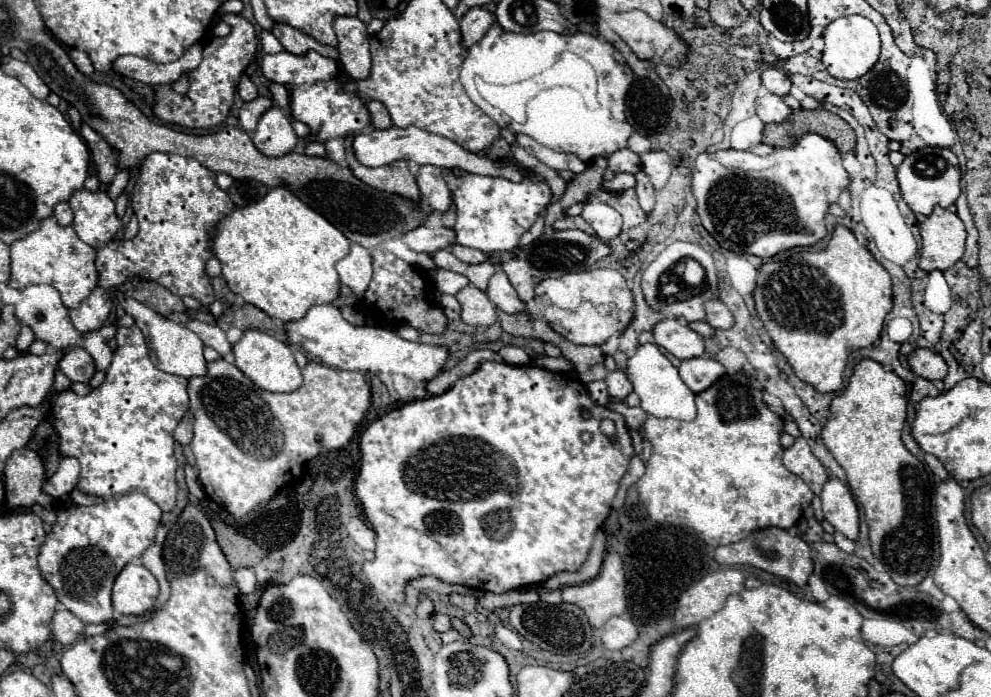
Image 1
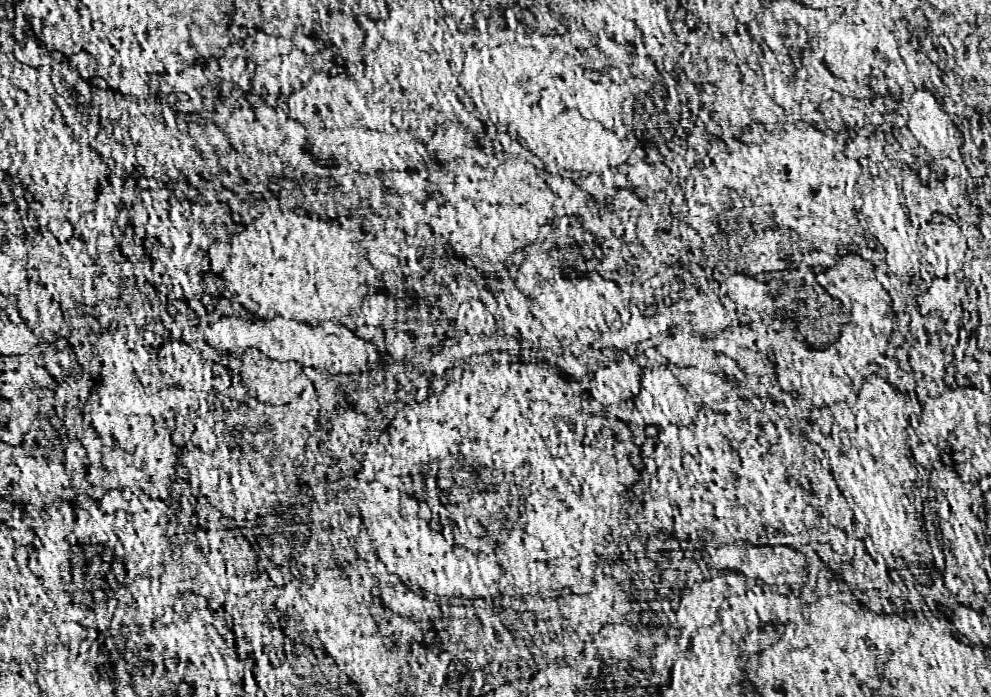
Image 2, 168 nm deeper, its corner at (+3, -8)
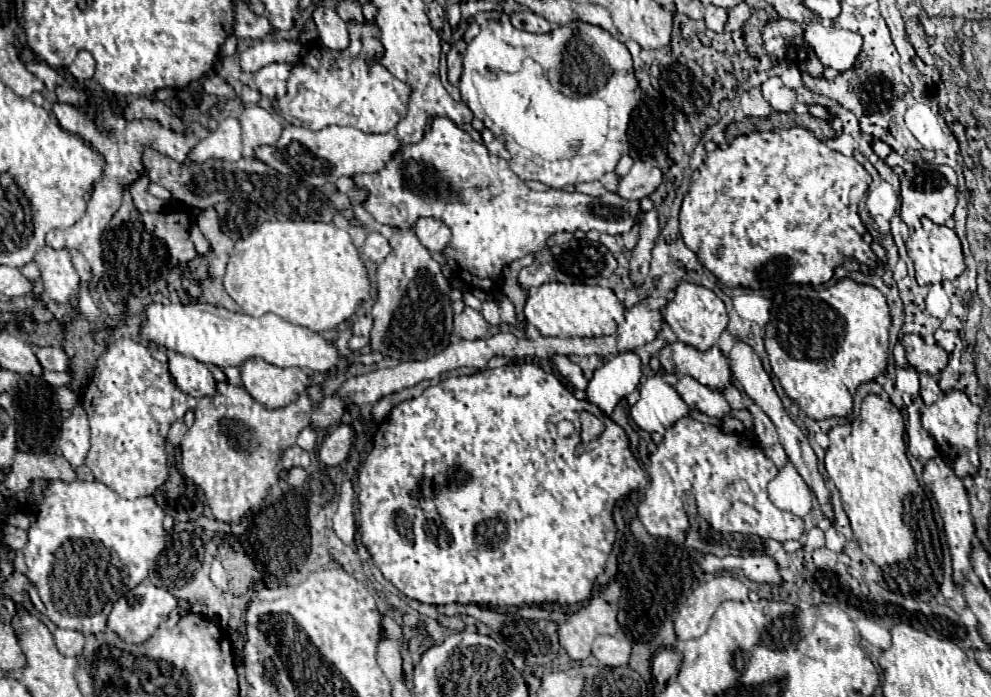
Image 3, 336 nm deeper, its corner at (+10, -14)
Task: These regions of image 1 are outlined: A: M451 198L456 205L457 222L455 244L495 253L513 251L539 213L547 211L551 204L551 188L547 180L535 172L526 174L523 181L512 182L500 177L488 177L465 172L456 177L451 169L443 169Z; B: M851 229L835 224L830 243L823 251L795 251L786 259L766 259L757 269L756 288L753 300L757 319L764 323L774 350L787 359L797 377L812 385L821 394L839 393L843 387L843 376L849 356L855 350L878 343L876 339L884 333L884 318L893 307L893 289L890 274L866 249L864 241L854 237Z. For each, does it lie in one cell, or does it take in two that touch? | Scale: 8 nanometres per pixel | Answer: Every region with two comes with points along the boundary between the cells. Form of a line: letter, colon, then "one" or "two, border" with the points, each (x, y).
A: one
B: one

